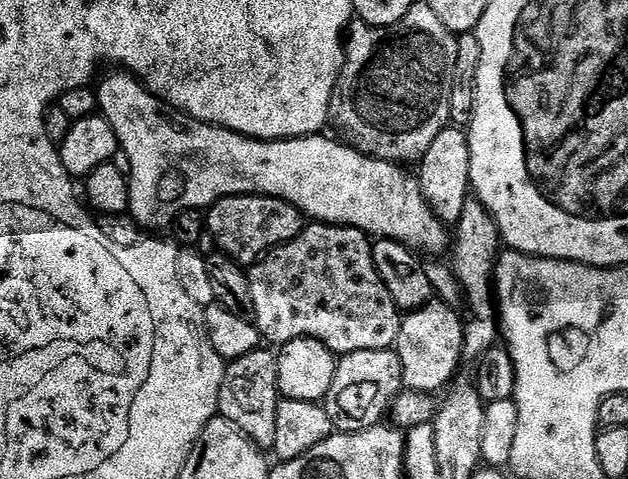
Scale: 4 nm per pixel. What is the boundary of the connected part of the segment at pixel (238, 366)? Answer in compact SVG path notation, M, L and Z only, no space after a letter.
M261 346L253 350L253 354L245 354L245 358L232 360L224 367L219 391L218 415L233 422L233 426L237 426L237 430L241 430L245 438L264 450L273 449L273 441L277 435L277 406L281 399L278 365L278 355L270 347Z

